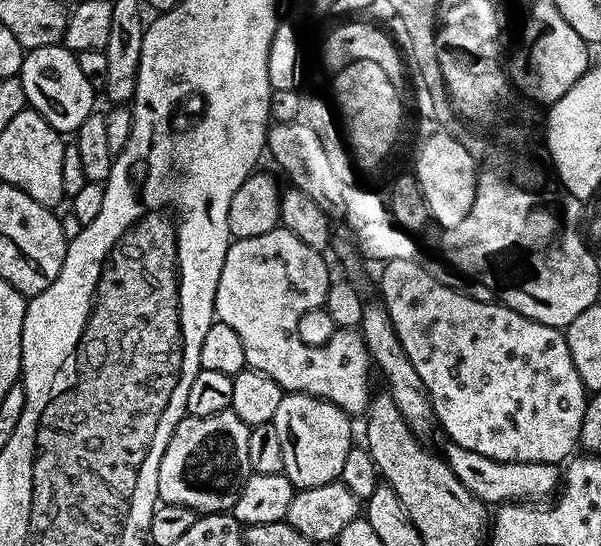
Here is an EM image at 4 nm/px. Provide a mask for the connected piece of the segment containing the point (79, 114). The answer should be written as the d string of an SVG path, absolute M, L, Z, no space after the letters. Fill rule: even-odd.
M61 44L25 51L20 81L29 109L35 110L46 123L63 136L73 135L80 128L80 124L84 124L84 120L88 120L88 116L95 113L94 94L96 94L96 87L88 84L88 79L84 77L84 72L78 63L78 55L73 50L67 50Z

